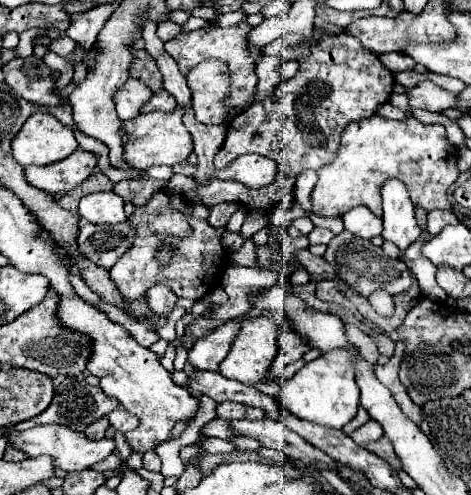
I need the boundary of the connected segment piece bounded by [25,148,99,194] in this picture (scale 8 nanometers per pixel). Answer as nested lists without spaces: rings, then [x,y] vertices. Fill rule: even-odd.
[[[79,148],[77,152],[73,152],[73,156],[57,164],[49,164],[47,168],[39,168],[39,166],[25,168],[25,176],[29,184],[49,194],[69,192],[79,184],[83,184],[93,174],[97,160],[99,156],[95,152],[85,152]]]

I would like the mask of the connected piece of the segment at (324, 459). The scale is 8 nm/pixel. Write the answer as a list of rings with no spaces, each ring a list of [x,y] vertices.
[[[263,418],[259,422],[231,420],[229,424],[239,436],[251,436],[267,448],[275,448],[279,452],[285,452],[285,456],[291,460],[311,464],[319,470],[323,470],[323,468],[335,470],[335,460],[331,456],[327,456],[323,450],[315,448],[313,444],[305,442],[299,434],[289,432],[283,424],[279,424],[271,418]]]

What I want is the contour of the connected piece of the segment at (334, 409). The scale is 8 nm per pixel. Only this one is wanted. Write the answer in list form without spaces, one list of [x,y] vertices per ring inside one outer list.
[[[331,350],[307,362],[291,380],[283,382],[277,400],[297,418],[317,422],[329,428],[343,428],[351,422],[359,408],[359,386],[355,382],[357,356],[349,350]]]

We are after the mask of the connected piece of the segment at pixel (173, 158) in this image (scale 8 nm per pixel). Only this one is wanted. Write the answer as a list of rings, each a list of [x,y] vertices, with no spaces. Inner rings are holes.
[[[177,106],[173,112],[141,114],[123,124],[129,134],[129,142],[125,144],[123,156],[137,170],[145,170],[149,166],[157,166],[157,164],[175,166],[177,162],[187,160],[187,156],[193,152],[193,138],[183,124],[183,108],[181,106]]]

